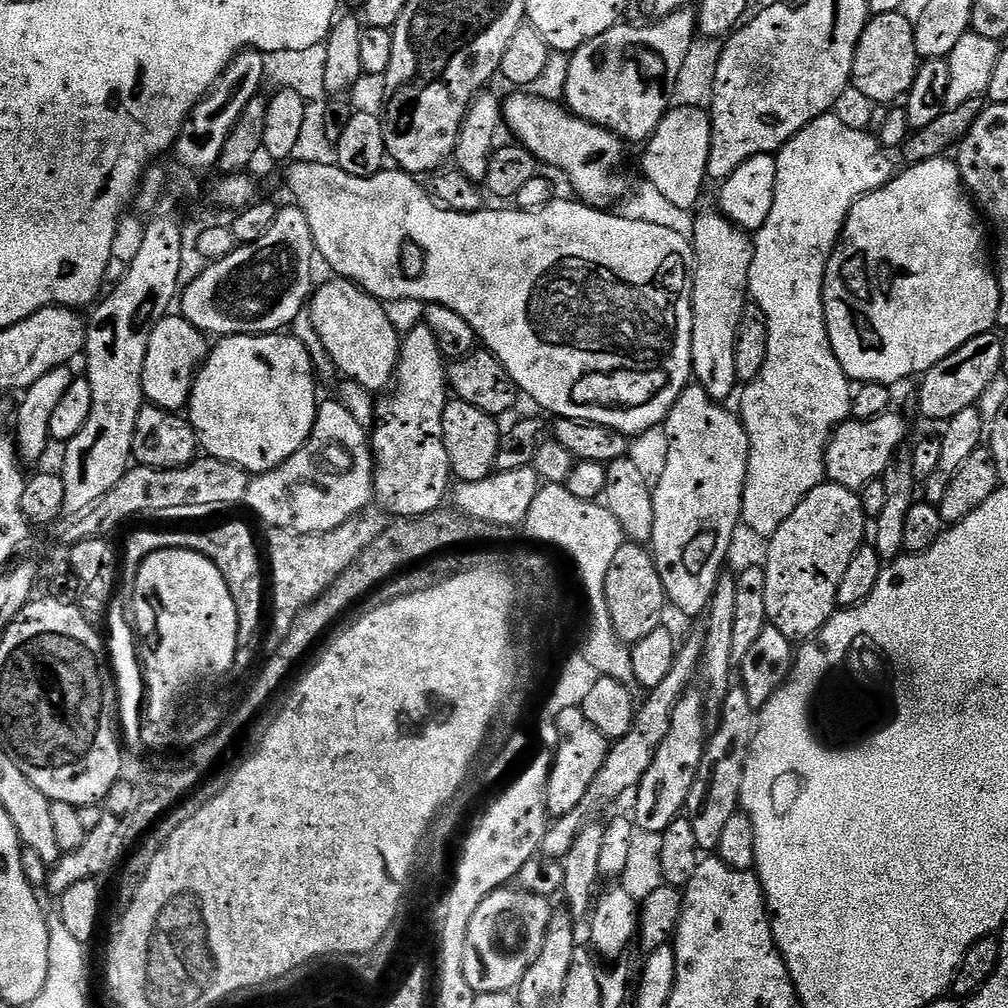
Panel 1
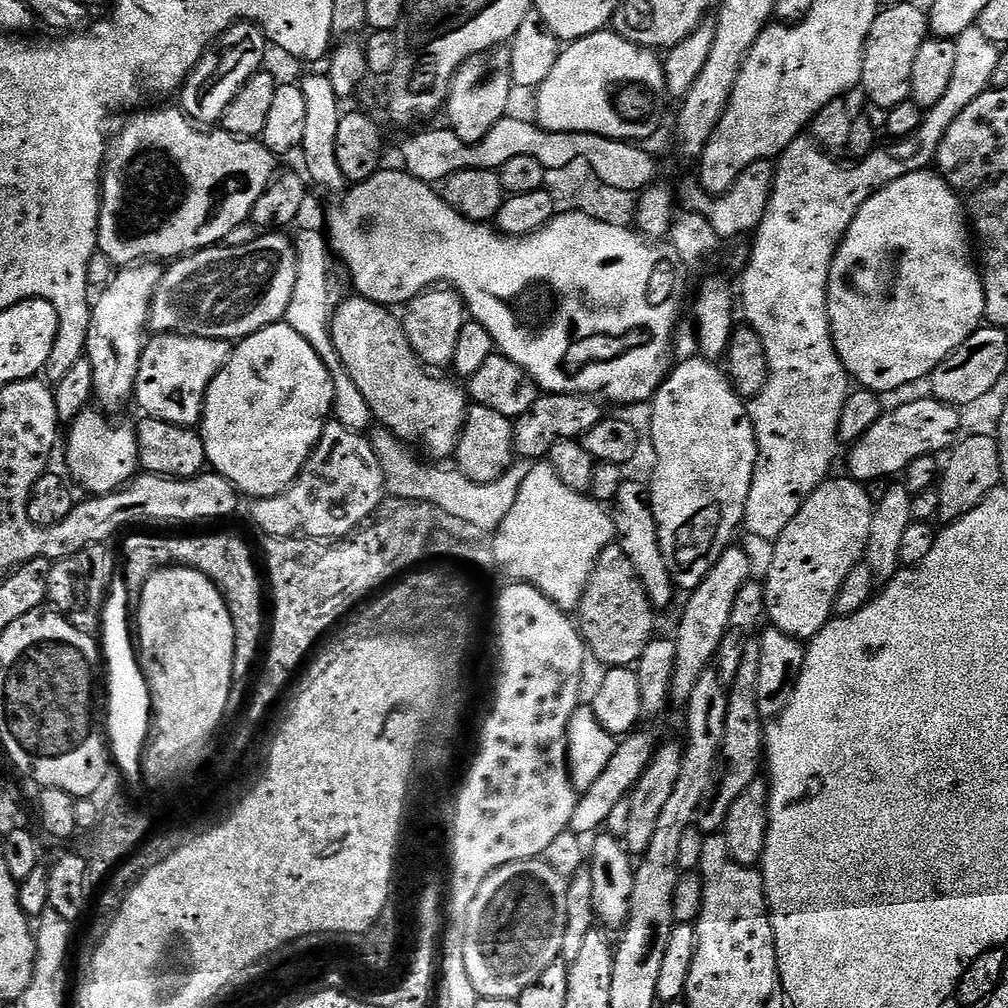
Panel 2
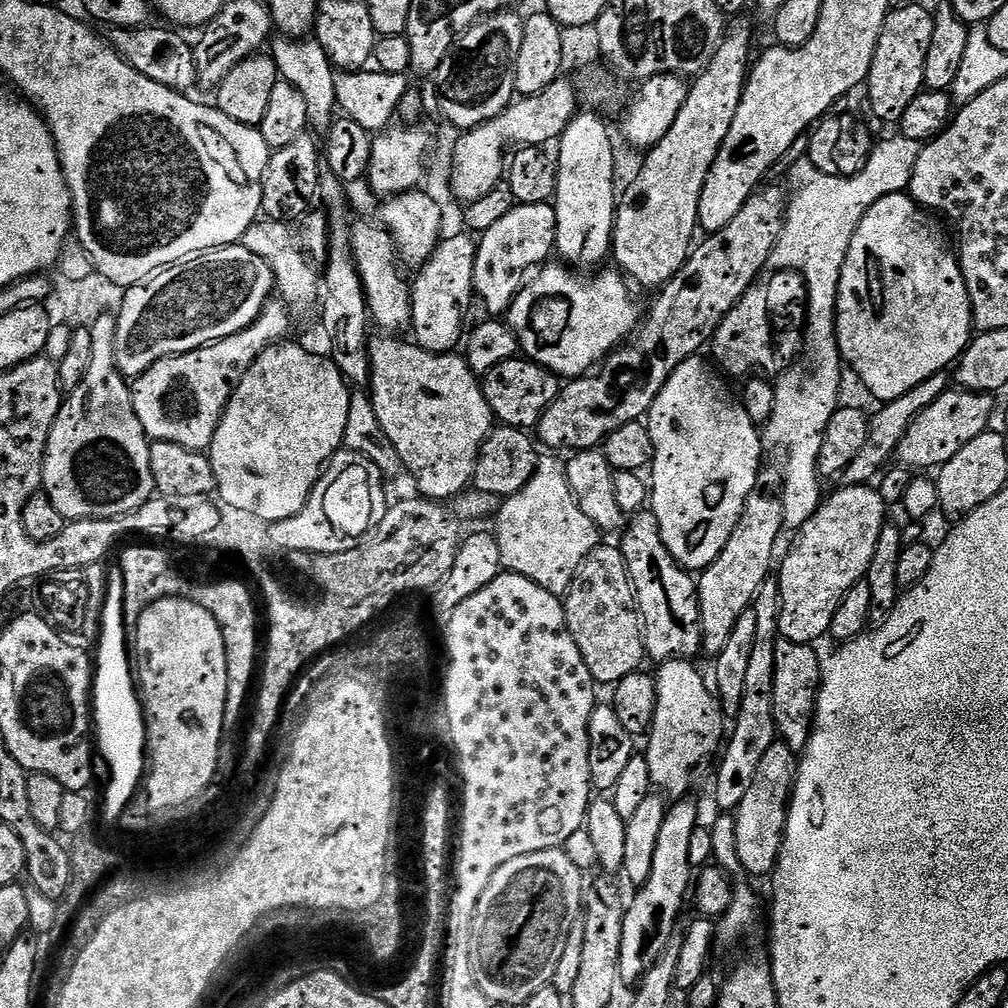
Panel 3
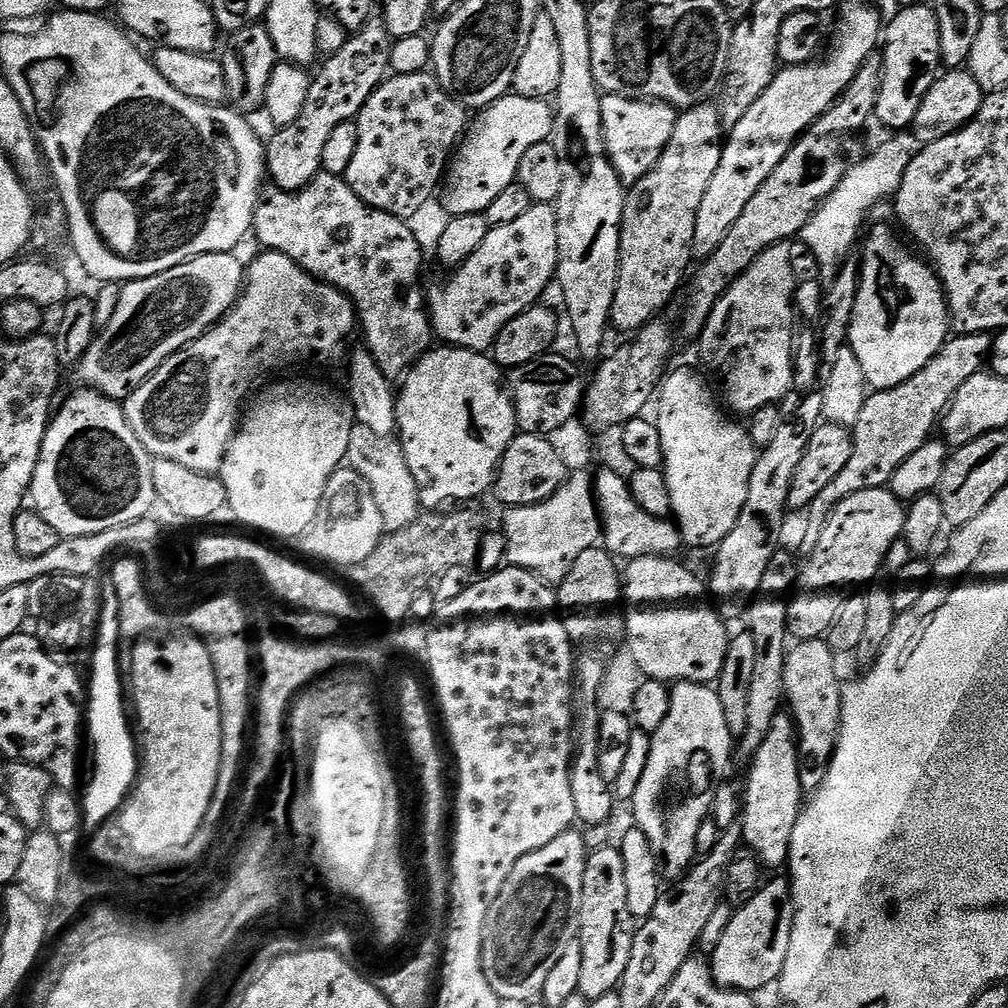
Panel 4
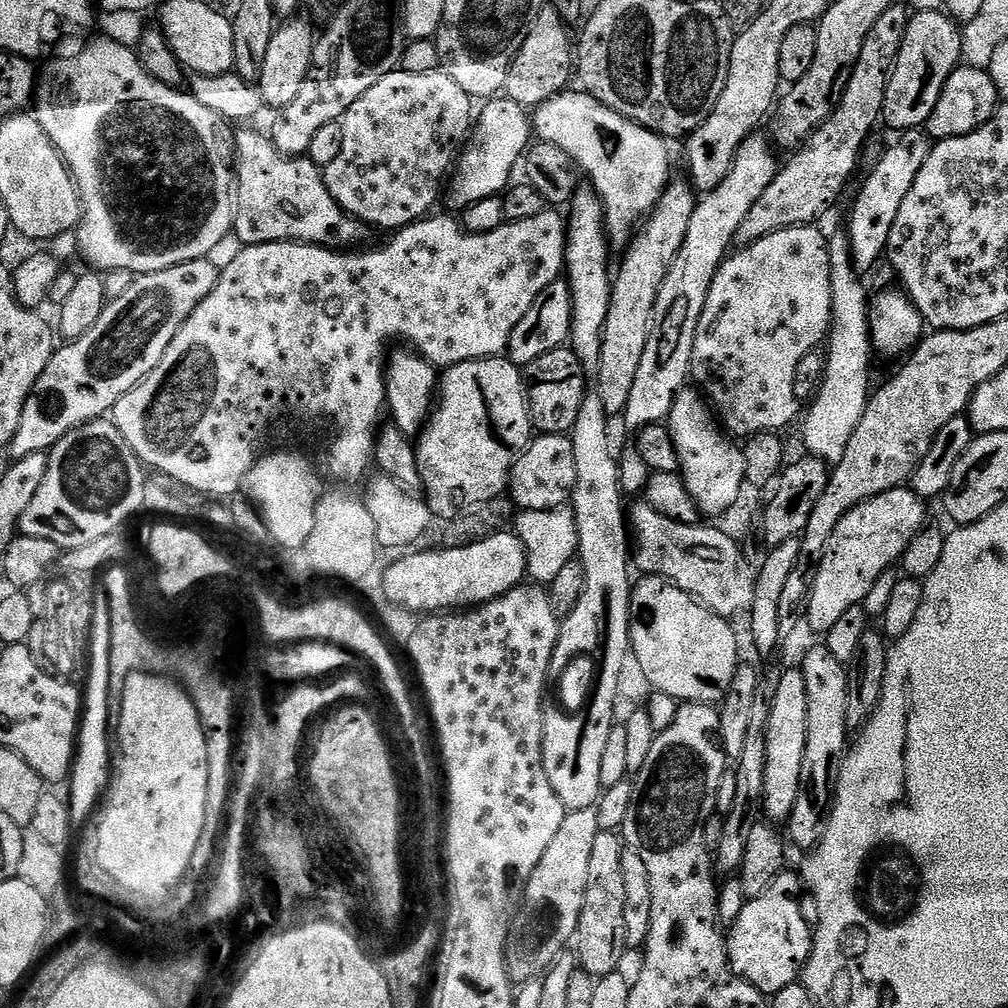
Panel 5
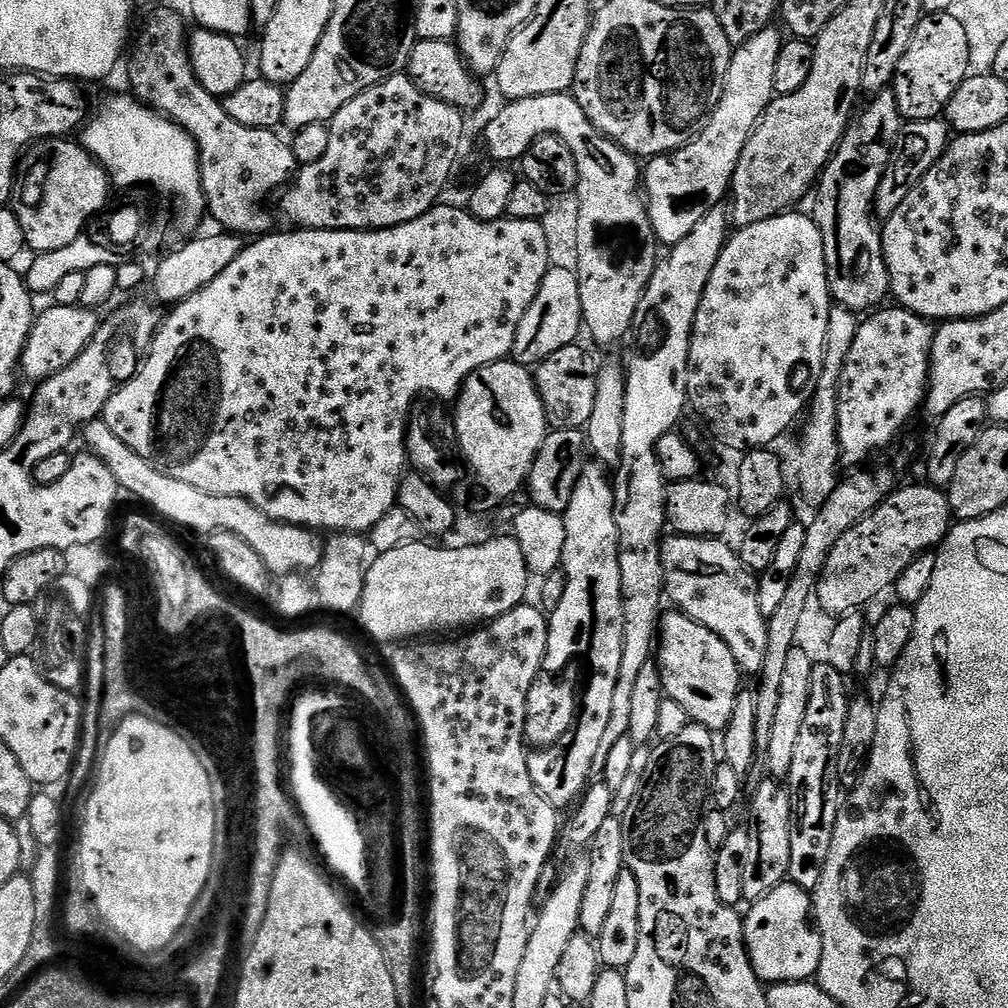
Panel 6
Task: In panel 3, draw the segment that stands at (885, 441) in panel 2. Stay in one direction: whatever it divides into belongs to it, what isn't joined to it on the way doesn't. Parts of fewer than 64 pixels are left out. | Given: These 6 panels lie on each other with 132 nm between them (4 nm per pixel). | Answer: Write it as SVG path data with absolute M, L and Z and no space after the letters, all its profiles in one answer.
M967 390L943 392L914 418L914 422L910 422L902 442L896 447L895 459L903 467L913 470L939 469L941 464L950 462L950 458L954 458L954 454L958 454L966 442L974 442L978 434L989 431L988 423L993 409L994 400L989 393Z

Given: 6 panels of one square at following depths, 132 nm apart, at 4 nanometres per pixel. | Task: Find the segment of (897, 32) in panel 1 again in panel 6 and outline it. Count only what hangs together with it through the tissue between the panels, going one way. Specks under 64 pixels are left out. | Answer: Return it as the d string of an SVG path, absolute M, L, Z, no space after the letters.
M930 12L920 17L918 30L898 62L896 76L890 88L896 93L898 110L905 121L934 120L954 98L954 90L970 74L970 42L966 42L966 30L951 12Z

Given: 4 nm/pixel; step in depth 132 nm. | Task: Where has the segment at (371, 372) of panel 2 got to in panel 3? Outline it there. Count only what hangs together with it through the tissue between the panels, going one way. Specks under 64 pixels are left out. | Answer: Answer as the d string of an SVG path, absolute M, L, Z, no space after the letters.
M376 334L368 341L372 378L370 395L374 414L394 442L401 465L416 479L416 488L425 500L448 502L460 496L473 483L480 446L492 433L494 417L486 402L481 377L472 372L463 355L452 352L428 352L415 342L407 344L396 334Z

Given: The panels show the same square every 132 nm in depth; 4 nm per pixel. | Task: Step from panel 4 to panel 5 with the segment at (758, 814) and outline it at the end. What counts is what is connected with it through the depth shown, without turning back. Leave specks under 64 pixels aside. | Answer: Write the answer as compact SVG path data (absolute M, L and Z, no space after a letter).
M799 667L785 668L780 674L768 704L768 725L764 731L766 768L762 812L772 822L787 821L788 815L794 810L794 798L798 796L802 774L802 758L806 754L806 678Z

